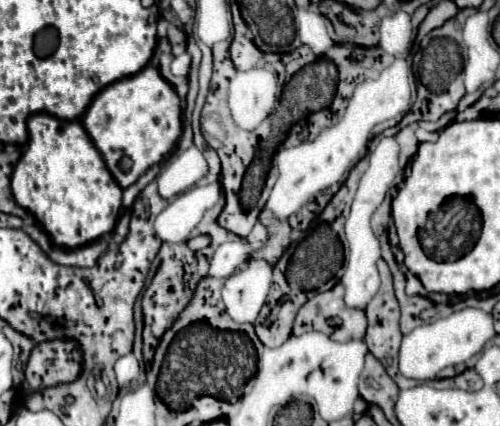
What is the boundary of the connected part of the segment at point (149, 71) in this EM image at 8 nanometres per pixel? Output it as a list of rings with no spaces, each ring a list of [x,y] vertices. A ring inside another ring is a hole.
[[[147,65],[137,75],[119,79],[117,83],[111,83],[109,87],[105,87],[89,105],[89,109],[83,117],[83,125],[85,125],[87,133],[91,135],[95,147],[105,157],[105,163],[107,163],[111,175],[125,189],[125,187],[133,185],[151,165],[161,163],[175,147],[177,139],[181,137],[181,127],[183,127],[181,125],[181,99],[175,93],[175,89],[161,77],[157,67]]]

